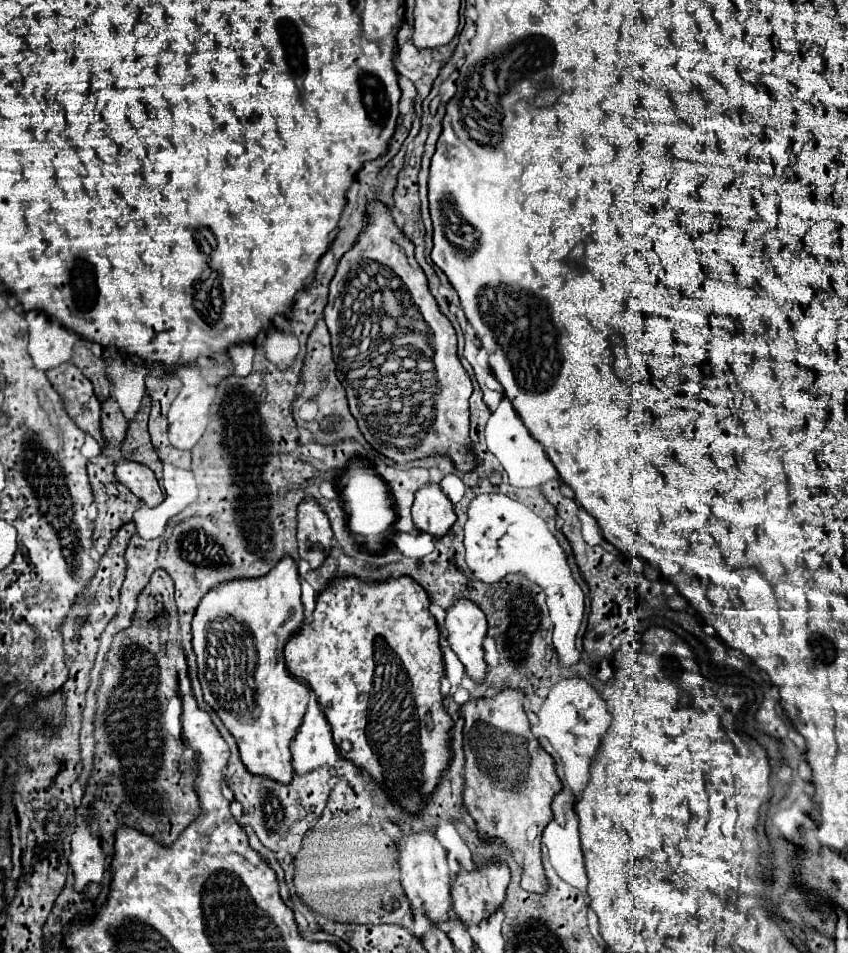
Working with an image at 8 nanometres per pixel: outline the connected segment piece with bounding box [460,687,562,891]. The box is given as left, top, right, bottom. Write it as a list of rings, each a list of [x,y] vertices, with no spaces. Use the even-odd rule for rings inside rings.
[[[502,689],[492,697],[480,697],[464,703],[460,713],[464,717],[464,807],[476,821],[478,833],[484,837],[500,837],[506,841],[508,849],[520,849],[524,853],[524,873],[522,889],[526,891],[546,891],[546,877],[540,863],[540,839],[542,831],[552,819],[550,803],[554,795],[562,789],[562,781],[556,775],[556,765],[550,753],[542,749],[532,733],[532,725],[524,711],[526,695],[520,689]]]

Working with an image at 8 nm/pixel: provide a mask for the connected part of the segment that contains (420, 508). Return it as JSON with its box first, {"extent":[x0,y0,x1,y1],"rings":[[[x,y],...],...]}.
{"extent":[412,483,456,537],"rings":[[[428,483],[416,491],[412,519],[416,529],[426,531],[434,537],[442,537],[448,533],[448,529],[456,521],[456,513],[440,483]]]}

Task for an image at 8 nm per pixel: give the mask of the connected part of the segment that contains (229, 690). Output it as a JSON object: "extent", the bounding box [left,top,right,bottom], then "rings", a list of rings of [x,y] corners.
{"extent":[192,555,308,783],"rings":[[[284,555],[276,565],[274,569],[270,569],[266,575],[262,577],[252,577],[252,579],[230,579],[230,581],[224,581],[224,583],[218,583],[216,587],[212,587],[200,601],[200,605],[196,607],[196,613],[194,613],[194,619],[192,619],[192,647],[194,647],[194,653],[196,653],[196,659],[198,659],[198,679],[200,679],[200,685],[202,685],[202,691],[204,691],[204,701],[216,711],[216,715],[222,719],[222,723],[226,725],[226,729],[232,733],[232,737],[236,739],[238,743],[238,749],[240,749],[240,757],[244,761],[244,765],[248,767],[250,773],[258,773],[258,775],[270,775],[272,779],[278,779],[282,783],[290,783],[292,779],[292,755],[290,755],[290,739],[294,737],[294,731],[298,729],[298,723],[302,721],[302,715],[306,713],[306,703],[308,703],[308,687],[306,683],[302,683],[302,679],[294,679],[294,675],[290,675],[288,667],[286,667],[286,661],[284,661],[284,645],[286,641],[290,639],[292,633],[296,633],[300,629],[304,621],[304,607],[302,607],[302,601],[300,601],[300,581],[298,581],[298,565],[294,563],[294,559],[290,555]]]}

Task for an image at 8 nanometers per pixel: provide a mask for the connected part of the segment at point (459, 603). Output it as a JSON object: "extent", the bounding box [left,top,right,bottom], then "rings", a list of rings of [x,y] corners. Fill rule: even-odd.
{"extent":[446,599,486,681],"rings":[[[456,599],[446,609],[446,631],[452,651],[458,655],[466,673],[474,681],[482,681],[486,673],[482,639],[486,635],[486,615],[470,599]]]}

